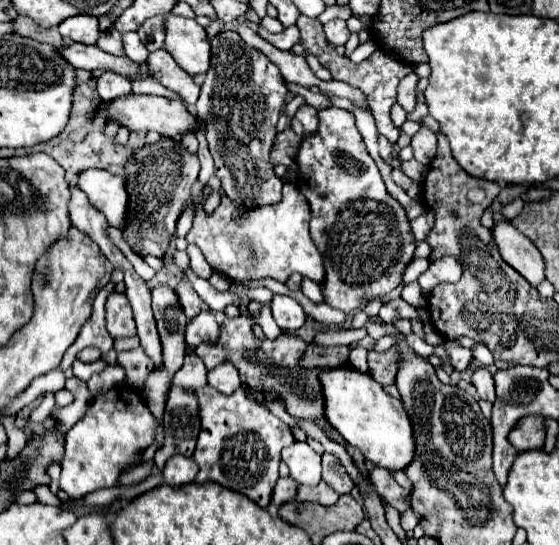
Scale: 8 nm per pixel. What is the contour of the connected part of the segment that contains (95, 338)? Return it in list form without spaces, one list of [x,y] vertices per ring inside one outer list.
[[[109,283],[107,287],[103,287],[95,301],[93,301],[93,311],[91,311],[91,317],[87,319],[87,323],[81,327],[75,343],[65,351],[63,355],[63,361],[61,361],[61,369],[67,369],[71,367],[71,363],[75,361],[75,355],[85,349],[85,347],[95,347],[99,349],[103,355],[113,347],[113,339],[109,337],[107,329],[105,329],[105,313],[103,313],[103,305],[105,305],[105,299],[107,295],[113,291],[113,285]]]

